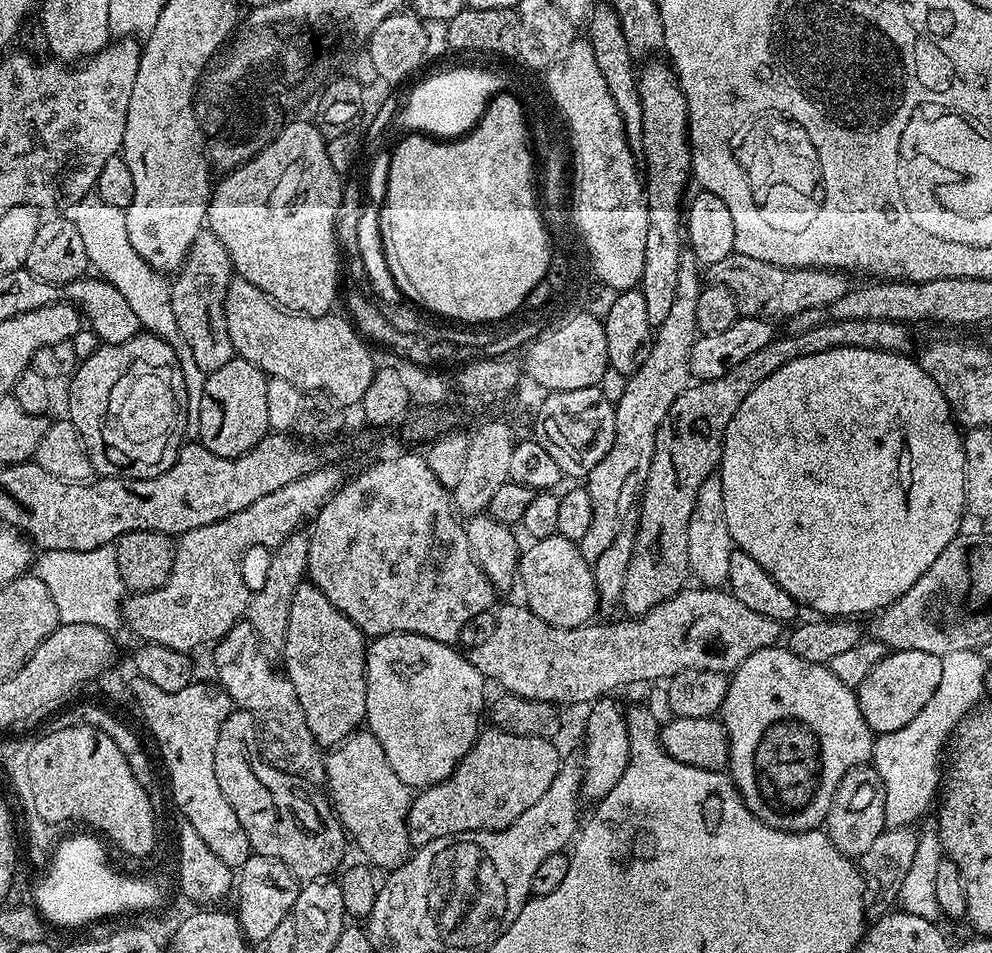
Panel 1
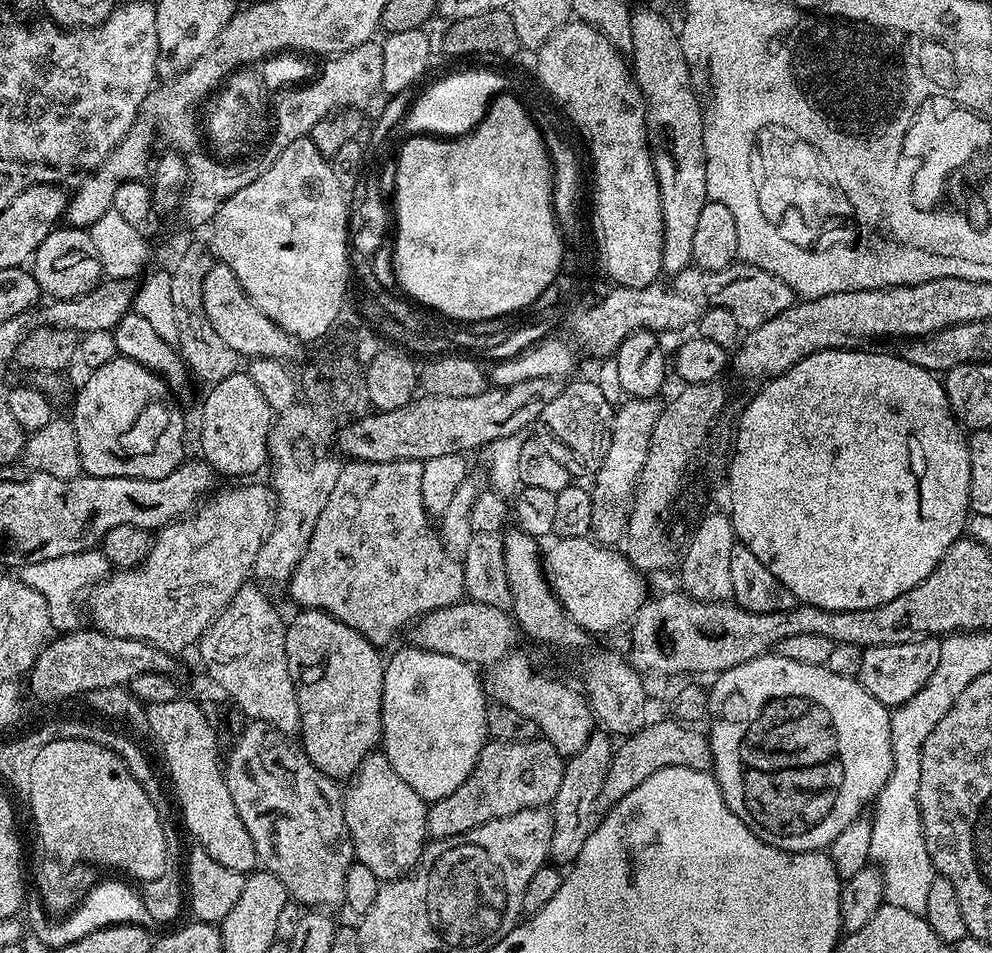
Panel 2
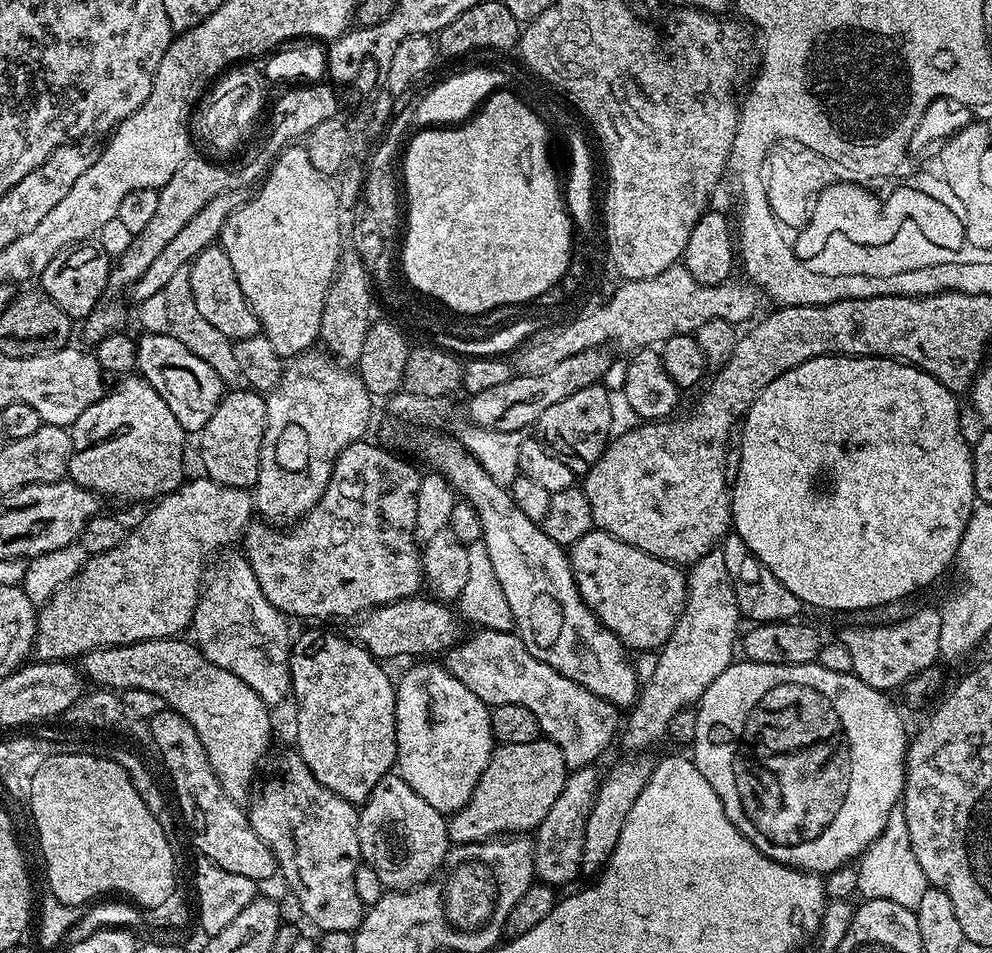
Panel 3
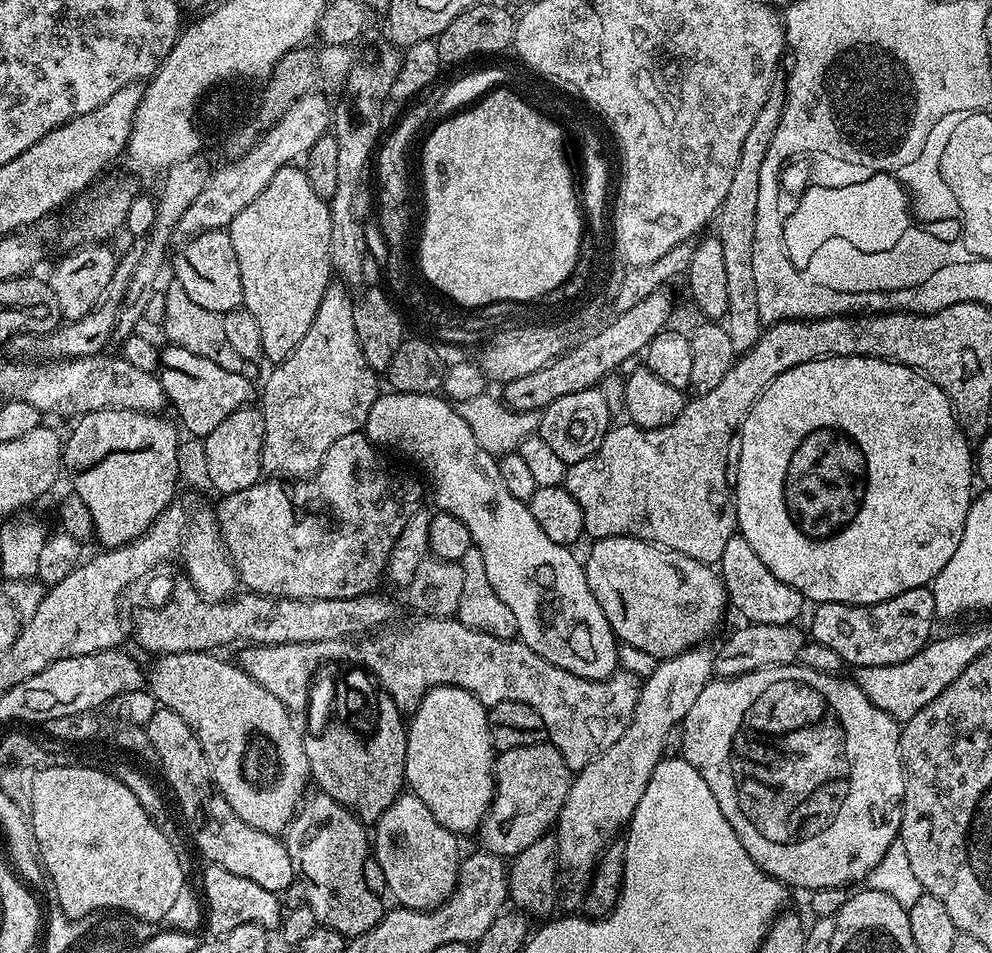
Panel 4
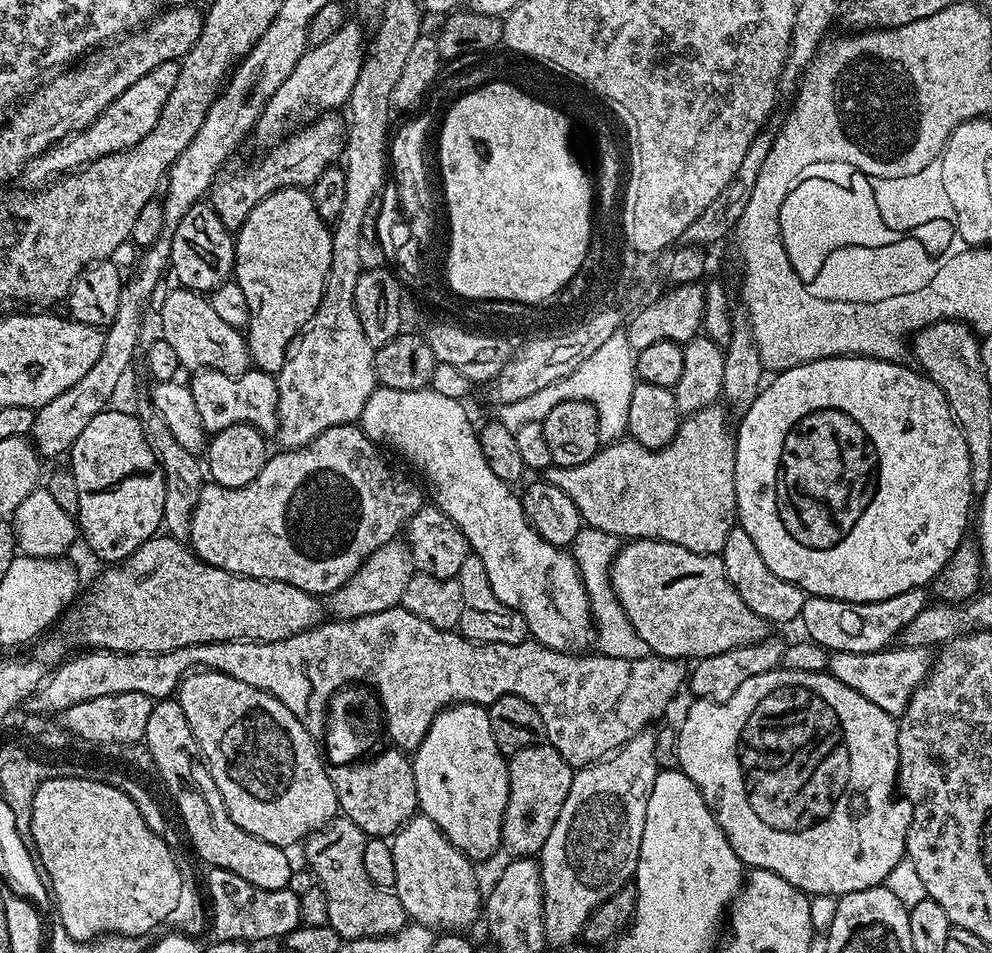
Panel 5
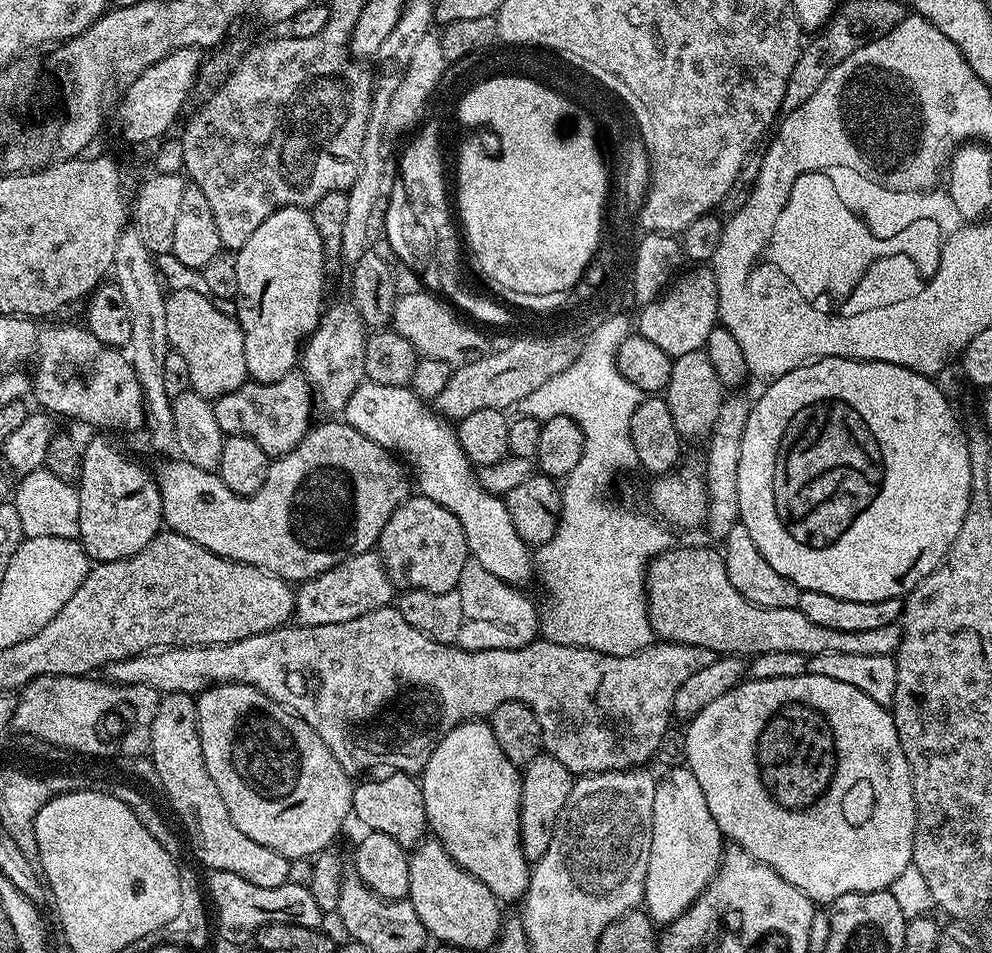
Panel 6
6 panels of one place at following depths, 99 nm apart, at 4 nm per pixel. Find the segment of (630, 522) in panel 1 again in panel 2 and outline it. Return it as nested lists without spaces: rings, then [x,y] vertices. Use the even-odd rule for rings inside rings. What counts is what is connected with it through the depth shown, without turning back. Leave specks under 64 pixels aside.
[[[625,399],[615,409],[612,418],[612,437],[610,450],[602,466],[594,473],[596,485],[591,485],[592,494],[592,531],[596,543],[616,546],[623,541],[627,530],[628,516],[631,514],[632,499],[636,485],[640,482],[640,471],[644,469],[646,454],[650,450],[650,438],[654,434],[654,422],[658,422],[659,399],[634,400]]]

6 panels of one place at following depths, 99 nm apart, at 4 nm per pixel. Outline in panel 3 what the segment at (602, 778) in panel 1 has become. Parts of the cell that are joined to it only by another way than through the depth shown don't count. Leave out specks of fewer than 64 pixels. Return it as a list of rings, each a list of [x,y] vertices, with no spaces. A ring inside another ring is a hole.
[[[595,767],[577,768],[569,771],[554,806],[550,806],[546,818],[542,818],[534,832],[532,857],[534,858],[535,879],[542,884],[561,886],[568,884],[576,875],[581,875],[582,850],[584,849],[584,819],[590,814],[596,800],[596,789],[600,786],[601,775]]]

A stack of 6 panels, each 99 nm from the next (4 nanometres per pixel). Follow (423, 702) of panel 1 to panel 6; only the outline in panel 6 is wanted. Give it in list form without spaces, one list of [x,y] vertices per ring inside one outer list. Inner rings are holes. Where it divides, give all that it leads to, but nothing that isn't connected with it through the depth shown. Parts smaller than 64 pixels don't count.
[[[468,720],[465,724],[460,724],[454,730],[450,730],[445,736],[440,737],[440,741],[436,743],[436,748],[430,754],[423,772],[419,773],[418,776],[422,798],[426,802],[426,818],[428,819],[431,835],[439,840],[440,845],[446,850],[446,854],[450,854],[450,858],[454,858],[454,862],[458,866],[462,866],[462,870],[466,870],[471,876],[478,878],[478,882],[486,885],[496,896],[496,899],[501,902],[507,902],[507,900],[519,901],[524,893],[528,891],[530,861],[522,854],[522,846],[520,845],[521,775],[521,769],[517,765],[510,763],[506,758],[506,754],[502,754],[502,746],[498,746],[498,738],[494,738],[491,723],[481,722],[480,720]]]

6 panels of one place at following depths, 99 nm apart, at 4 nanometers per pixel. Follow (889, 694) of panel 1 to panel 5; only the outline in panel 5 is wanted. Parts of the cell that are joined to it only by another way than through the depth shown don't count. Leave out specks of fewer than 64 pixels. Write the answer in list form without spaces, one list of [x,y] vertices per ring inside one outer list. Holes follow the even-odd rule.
[[[924,588],[906,590],[894,598],[882,598],[874,602],[850,602],[825,596],[808,596],[802,606],[799,623],[804,624],[803,635],[818,646],[833,652],[853,652],[854,654],[870,654],[881,652],[893,643],[892,640],[901,635],[918,614],[928,607],[930,597]]]

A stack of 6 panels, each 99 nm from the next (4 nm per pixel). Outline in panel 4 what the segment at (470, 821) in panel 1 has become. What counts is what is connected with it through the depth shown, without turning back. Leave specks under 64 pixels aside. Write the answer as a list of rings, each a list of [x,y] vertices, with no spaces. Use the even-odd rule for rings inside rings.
[[[551,742],[518,746],[499,753],[494,760],[494,771],[496,789],[488,813],[478,829],[479,847],[495,856],[514,858],[522,854],[526,846],[534,846],[538,838],[553,831],[556,821],[560,819],[574,772],[566,766],[562,754]]]

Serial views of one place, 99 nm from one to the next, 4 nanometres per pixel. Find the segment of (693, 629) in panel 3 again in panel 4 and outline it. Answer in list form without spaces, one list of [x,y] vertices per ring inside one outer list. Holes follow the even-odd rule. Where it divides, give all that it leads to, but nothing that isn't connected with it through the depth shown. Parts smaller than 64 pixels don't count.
[[[708,646],[687,648],[682,654],[672,656],[668,660],[659,661],[654,670],[640,685],[640,697],[634,706],[634,714],[630,726],[601,756],[594,758],[586,767],[575,773],[570,790],[566,794],[566,802],[560,811],[560,819],[554,825],[556,850],[561,865],[568,868],[576,876],[591,877],[592,869],[600,861],[604,849],[617,839],[616,832],[623,833],[632,820],[634,810],[638,810],[638,802],[642,802],[642,793],[654,774],[654,770],[665,755],[664,743],[668,740],[668,731],[683,721],[685,714],[694,706],[698,694],[707,686],[714,676],[714,652]]]

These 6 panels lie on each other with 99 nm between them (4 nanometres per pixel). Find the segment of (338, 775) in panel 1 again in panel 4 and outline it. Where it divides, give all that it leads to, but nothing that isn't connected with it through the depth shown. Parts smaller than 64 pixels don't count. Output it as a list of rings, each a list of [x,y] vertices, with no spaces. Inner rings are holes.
[[[401,794],[397,796],[396,801],[386,809],[381,816],[374,822],[376,828],[376,836],[374,832],[374,839],[370,844],[370,852],[374,859],[378,862],[378,866],[382,866],[382,874],[386,874],[386,886],[390,896],[396,899],[395,903],[402,908],[423,908],[425,910],[436,908],[439,904],[444,903],[452,897],[452,892],[456,888],[456,879],[460,873],[460,862],[462,859],[461,853],[456,853],[456,840],[458,840],[457,833],[451,832],[446,826],[442,826],[442,822],[438,822],[434,818],[434,814],[430,814],[430,810],[426,810],[426,802],[422,802],[418,797],[411,794]]]

